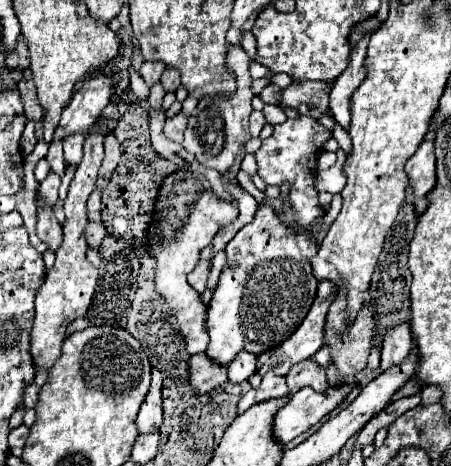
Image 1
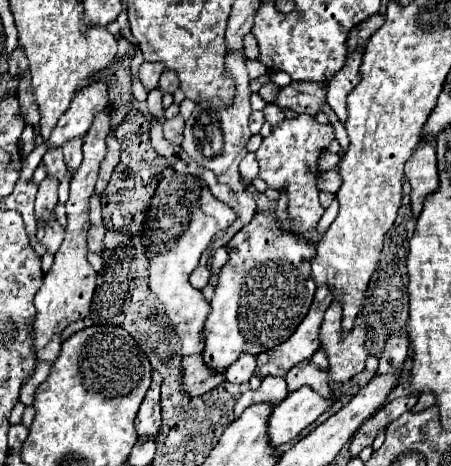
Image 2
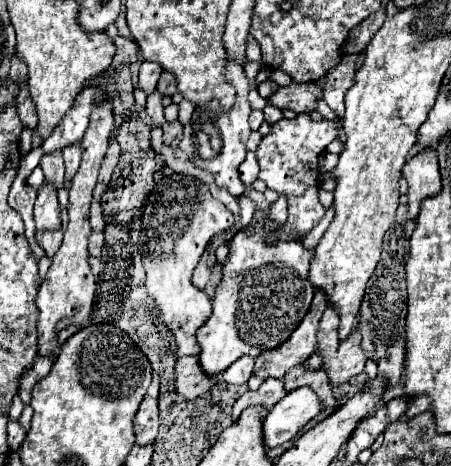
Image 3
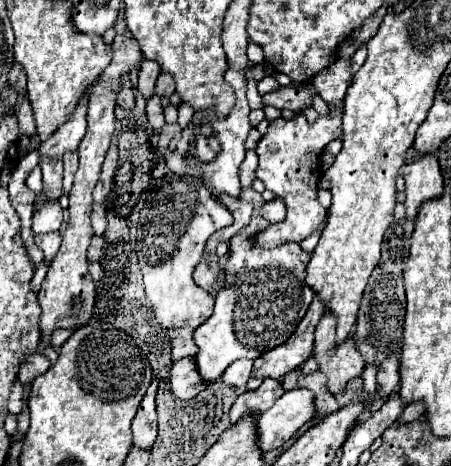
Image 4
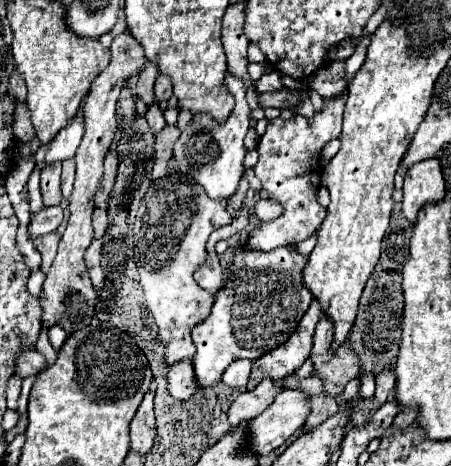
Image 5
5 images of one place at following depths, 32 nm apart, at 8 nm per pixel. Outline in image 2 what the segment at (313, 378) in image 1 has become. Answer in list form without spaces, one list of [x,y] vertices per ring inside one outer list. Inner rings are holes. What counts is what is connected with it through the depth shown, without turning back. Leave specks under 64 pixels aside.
[[[304,360],[304,362],[296,364],[292,370],[288,370],[286,384],[288,384],[290,392],[294,392],[294,390],[298,390],[302,386],[310,386],[312,390],[316,390],[324,398],[332,396],[330,386],[328,386],[328,374],[326,374],[326,370],[318,368],[310,360]]]

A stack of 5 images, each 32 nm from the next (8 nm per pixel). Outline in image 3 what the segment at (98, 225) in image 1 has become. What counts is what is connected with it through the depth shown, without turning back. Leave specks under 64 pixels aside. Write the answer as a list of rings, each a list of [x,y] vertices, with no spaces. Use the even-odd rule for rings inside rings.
[[[92,230],[90,238],[88,238],[88,252],[90,252],[92,256],[100,256],[102,246],[104,246],[104,236],[102,236],[102,232]]]

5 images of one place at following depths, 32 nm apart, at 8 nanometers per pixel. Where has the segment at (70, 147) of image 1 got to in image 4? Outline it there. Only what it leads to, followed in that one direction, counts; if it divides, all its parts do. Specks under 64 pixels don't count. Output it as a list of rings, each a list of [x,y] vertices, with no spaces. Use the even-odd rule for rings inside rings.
[[[66,152],[62,160],[64,160],[64,192],[68,194],[72,188],[74,174],[78,170],[78,152]]]

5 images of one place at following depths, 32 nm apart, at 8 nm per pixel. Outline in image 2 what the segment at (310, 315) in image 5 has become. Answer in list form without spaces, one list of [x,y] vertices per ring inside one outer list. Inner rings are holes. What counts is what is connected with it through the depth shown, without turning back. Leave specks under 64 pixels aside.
[[[326,284],[318,286],[310,312],[306,314],[302,324],[296,328],[296,332],[284,344],[272,348],[272,352],[264,352],[258,356],[256,374],[260,378],[264,378],[266,374],[286,376],[286,372],[294,364],[300,364],[302,360],[312,358],[312,354],[320,348],[318,334],[320,334],[324,312],[332,304],[332,300],[334,300],[332,290]]]

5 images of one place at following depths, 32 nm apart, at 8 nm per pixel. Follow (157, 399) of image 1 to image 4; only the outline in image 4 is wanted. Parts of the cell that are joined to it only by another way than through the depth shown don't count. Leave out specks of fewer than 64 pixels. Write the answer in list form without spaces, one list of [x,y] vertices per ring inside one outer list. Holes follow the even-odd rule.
[[[152,378],[152,384],[148,386],[148,392],[134,416],[132,422],[132,434],[134,434],[134,446],[138,448],[150,448],[158,434],[158,422],[156,422],[156,392],[158,392],[158,378]]]

